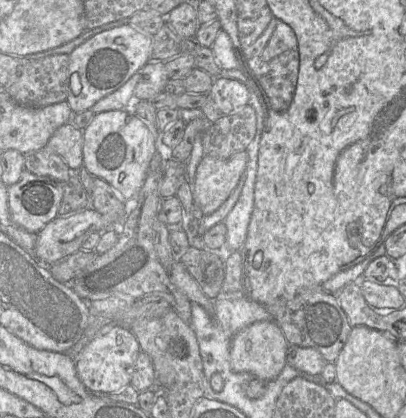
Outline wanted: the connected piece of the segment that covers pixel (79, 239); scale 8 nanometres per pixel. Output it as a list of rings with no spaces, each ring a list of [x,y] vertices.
[[[92,207],[57,216],[37,234],[35,257],[53,264],[81,250],[82,243],[93,232],[107,230],[113,230],[112,224]]]

